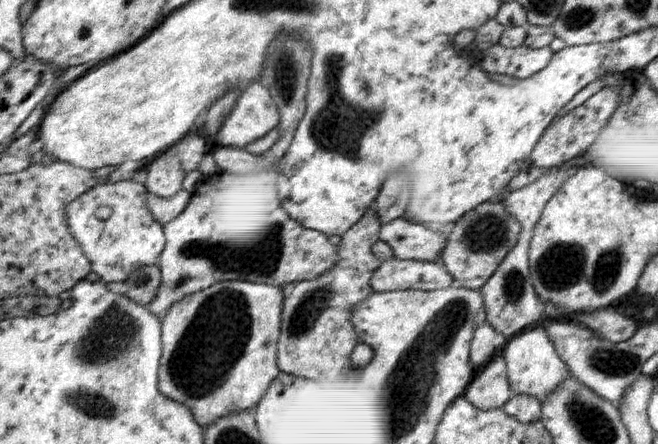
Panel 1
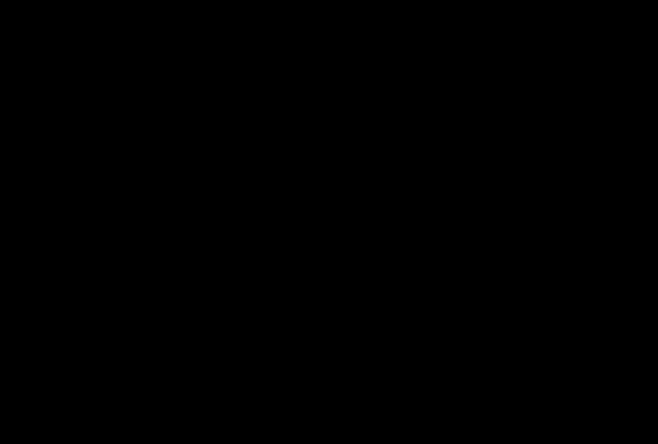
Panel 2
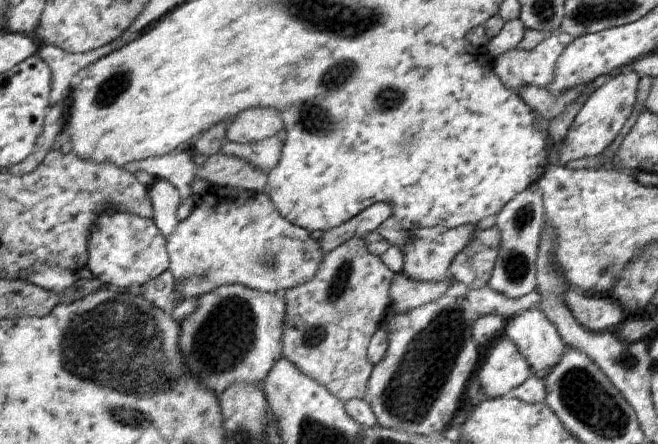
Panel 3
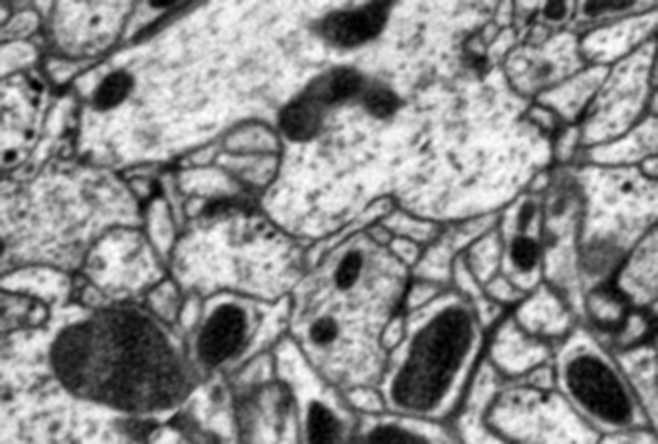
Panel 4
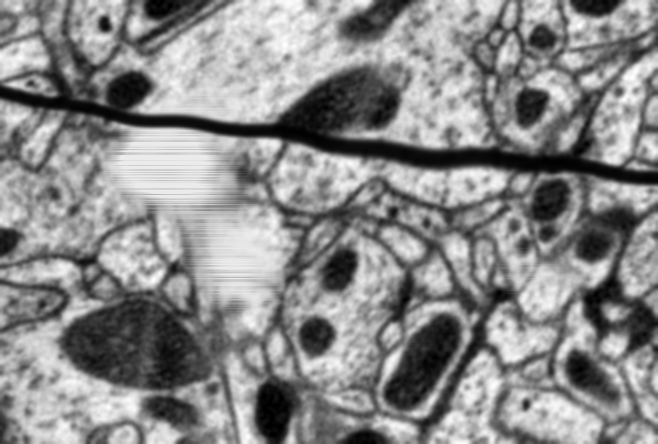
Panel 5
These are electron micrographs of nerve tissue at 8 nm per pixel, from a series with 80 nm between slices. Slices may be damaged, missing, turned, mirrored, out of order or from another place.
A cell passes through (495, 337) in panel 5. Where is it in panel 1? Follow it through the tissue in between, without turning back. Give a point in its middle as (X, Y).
(490, 390)

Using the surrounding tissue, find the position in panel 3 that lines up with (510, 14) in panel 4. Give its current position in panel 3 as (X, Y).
(517, 5)

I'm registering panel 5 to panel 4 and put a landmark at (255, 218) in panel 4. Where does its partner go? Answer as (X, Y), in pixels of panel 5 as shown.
(259, 200)

